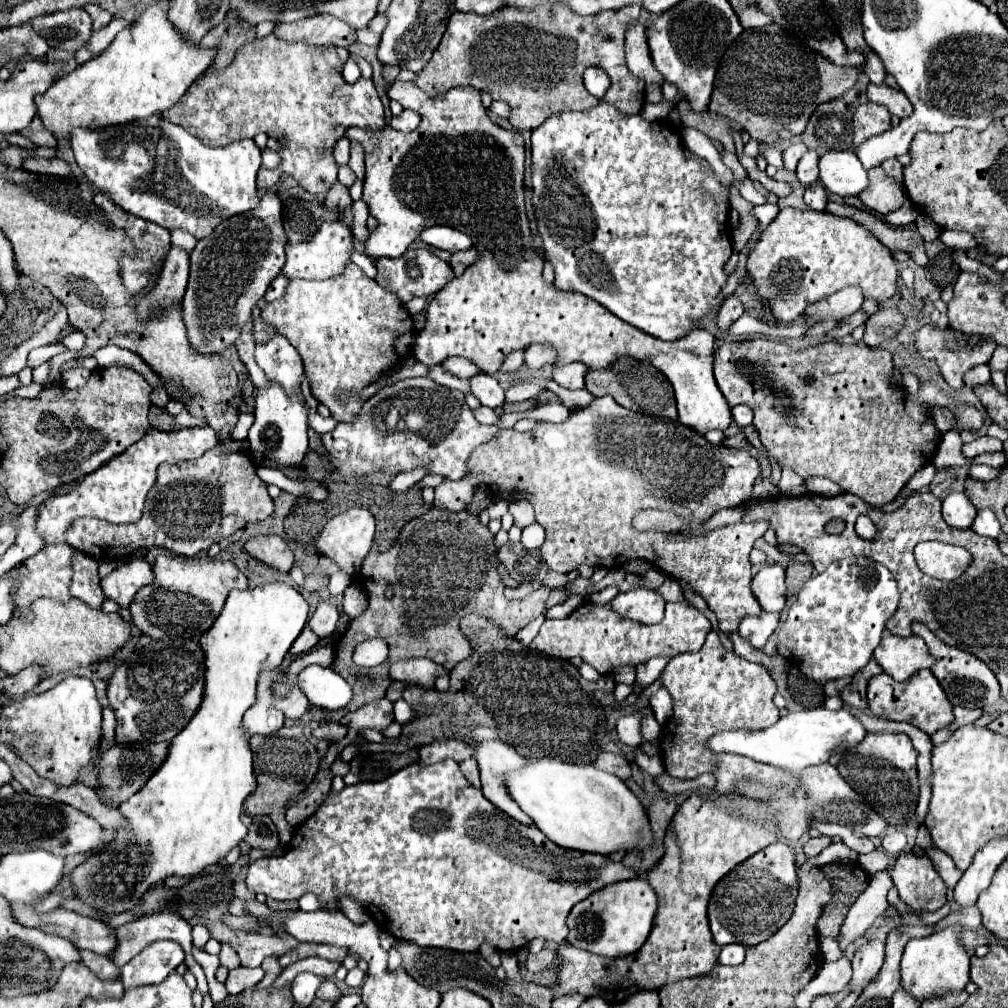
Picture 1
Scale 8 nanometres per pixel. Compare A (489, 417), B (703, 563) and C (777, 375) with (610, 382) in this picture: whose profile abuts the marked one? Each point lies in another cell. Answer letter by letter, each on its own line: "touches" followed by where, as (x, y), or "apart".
A: apart
B: touches (633, 410)
C: apart

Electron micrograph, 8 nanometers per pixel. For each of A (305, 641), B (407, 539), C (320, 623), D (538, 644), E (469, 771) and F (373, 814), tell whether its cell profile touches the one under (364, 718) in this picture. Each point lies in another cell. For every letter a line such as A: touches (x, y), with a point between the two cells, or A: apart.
A: apart
B: touches (369, 702)
C: apart
D: apart
E: apart
F: apart

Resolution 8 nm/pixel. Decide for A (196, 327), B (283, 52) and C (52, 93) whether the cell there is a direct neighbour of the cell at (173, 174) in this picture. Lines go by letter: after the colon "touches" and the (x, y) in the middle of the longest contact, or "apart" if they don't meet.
A: touches (231, 216)
B: touches (220, 145)
C: touches (108, 125)

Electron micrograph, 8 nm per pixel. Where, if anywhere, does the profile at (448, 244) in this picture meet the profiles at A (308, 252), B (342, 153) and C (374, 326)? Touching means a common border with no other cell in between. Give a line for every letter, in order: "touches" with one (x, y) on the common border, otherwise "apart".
A: apart
B: apart
C: apart

